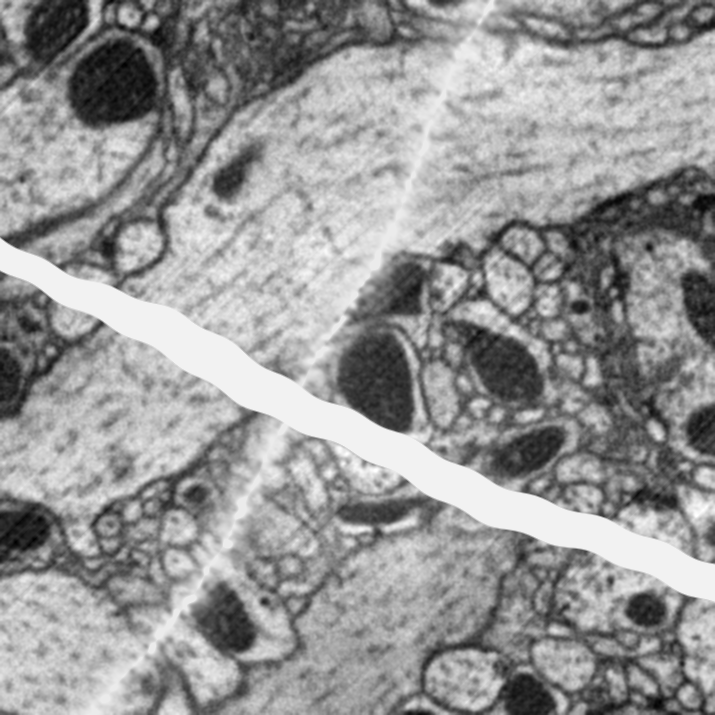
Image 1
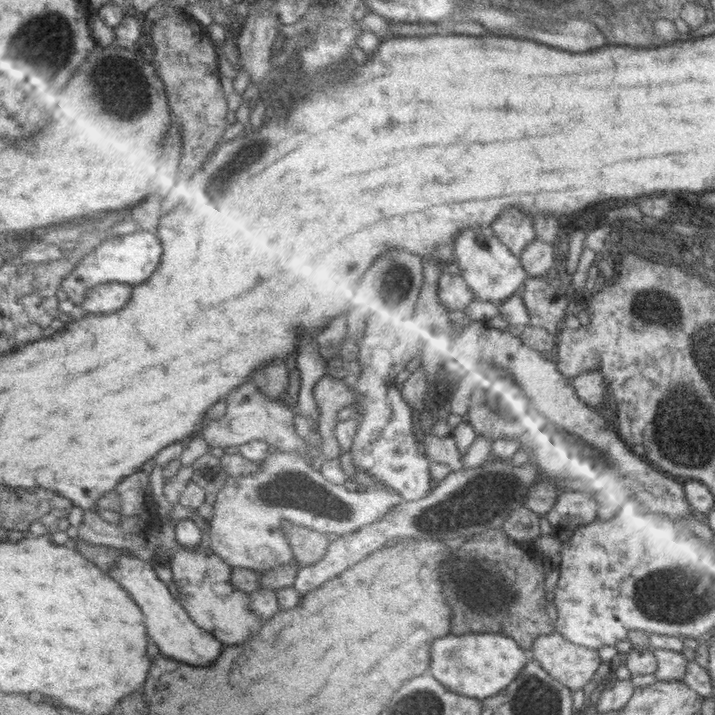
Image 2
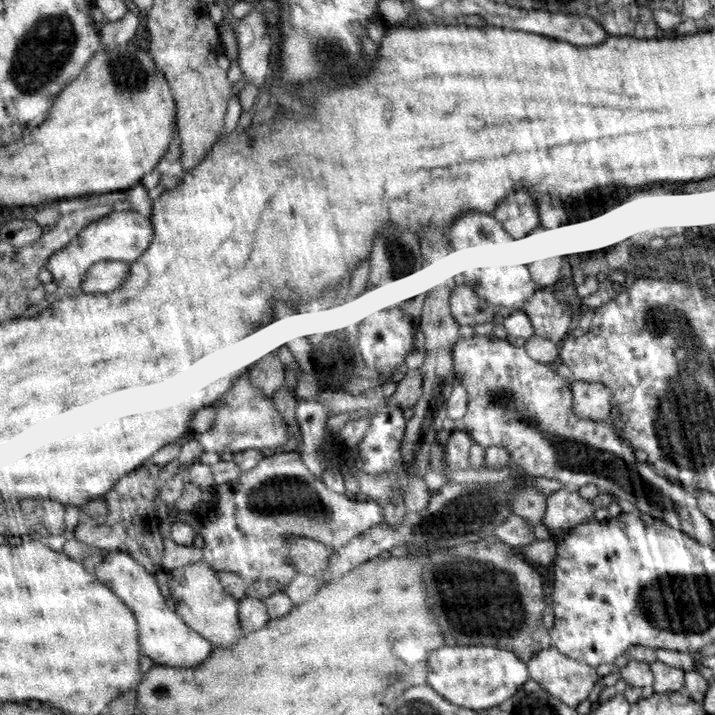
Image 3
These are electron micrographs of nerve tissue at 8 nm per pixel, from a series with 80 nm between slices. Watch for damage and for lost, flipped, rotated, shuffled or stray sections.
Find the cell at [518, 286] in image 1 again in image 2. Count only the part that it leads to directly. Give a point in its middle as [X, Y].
[488, 268]

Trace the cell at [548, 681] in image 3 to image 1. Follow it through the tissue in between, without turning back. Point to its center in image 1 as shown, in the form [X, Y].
[566, 662]

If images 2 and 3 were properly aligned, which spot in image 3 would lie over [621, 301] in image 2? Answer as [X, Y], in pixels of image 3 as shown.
[629, 315]

